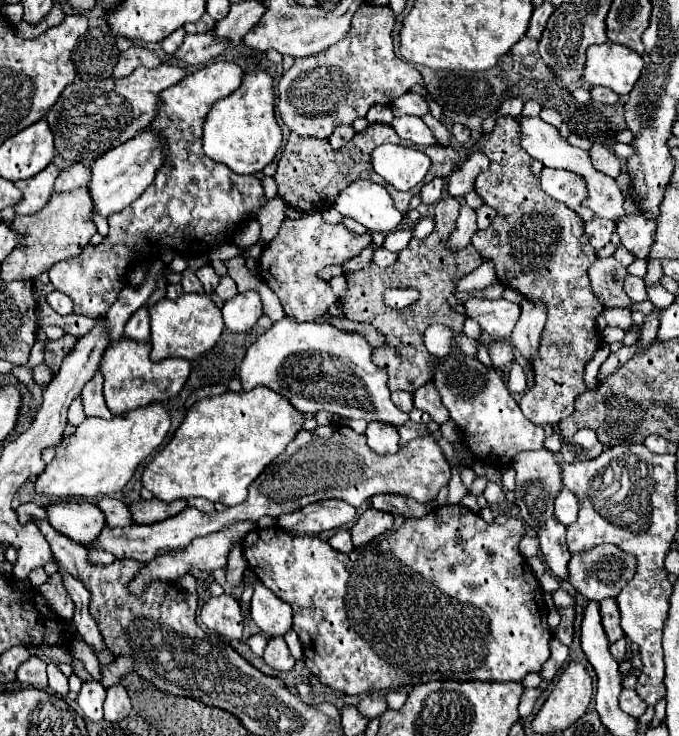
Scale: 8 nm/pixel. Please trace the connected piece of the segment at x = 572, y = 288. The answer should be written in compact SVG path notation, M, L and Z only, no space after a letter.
M504 115L496 121L494 129L486 135L482 135L474 149L484 153L490 159L490 167L476 177L476 193L482 197L486 205L496 209L496 217L492 225L484 231L476 231L472 237L472 245L480 253L482 259L488 259L494 263L496 277L504 287L520 291L526 299L544 303L546 305L546 327L542 331L542 343L538 349L538 357L534 357L532 369L536 373L534 387L524 393L520 399L522 413L536 425L558 425L562 419L574 413L574 399L584 393L588 387L584 383L584 369L588 361L594 357L596 349L602 345L602 335L596 327L596 317L602 313L602 301L598 301L590 289L588 279L588 267L596 261L594 247L586 239L584 233L584 221L580 215L572 209L568 209L564 203L558 203L556 199L550 199L540 189L540 171L542 163L538 159L530 157L516 137L516 117Z

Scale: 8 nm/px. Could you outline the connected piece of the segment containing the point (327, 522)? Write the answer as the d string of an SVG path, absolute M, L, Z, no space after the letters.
M322 499L294 511L290 515L278 517L278 527L294 535L318 535L322 531L338 529L356 517L356 509L342 499Z

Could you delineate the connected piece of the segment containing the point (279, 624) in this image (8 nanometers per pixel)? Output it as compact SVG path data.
M260 581L254 583L250 613L266 637L284 635L292 629L292 607L276 597L270 589L266 589Z

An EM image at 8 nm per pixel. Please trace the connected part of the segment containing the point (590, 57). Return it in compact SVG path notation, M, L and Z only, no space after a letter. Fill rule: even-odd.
M606 41L586 49L584 81L588 81L592 87L602 85L618 95L628 95L638 81L642 67L644 61L636 51Z

